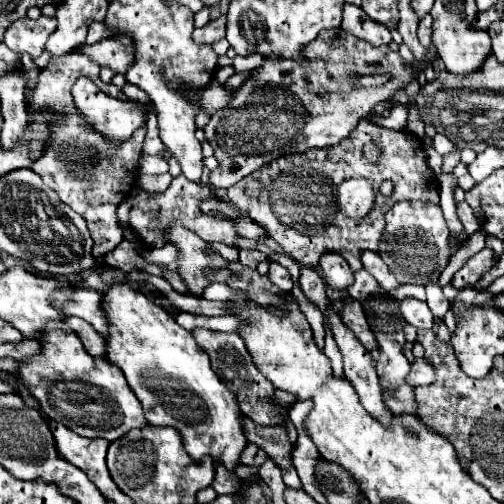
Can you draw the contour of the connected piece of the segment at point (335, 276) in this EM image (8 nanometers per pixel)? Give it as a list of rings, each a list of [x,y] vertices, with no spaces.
[[[326,252],[320,258],[320,270],[324,274],[326,284],[334,290],[346,290],[354,280],[354,274],[348,262],[338,252]]]

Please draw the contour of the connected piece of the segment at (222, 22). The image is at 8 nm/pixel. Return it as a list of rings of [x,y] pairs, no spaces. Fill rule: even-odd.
[[[220,16],[202,28],[194,28],[192,32],[192,40],[196,44],[214,44],[224,36],[226,36],[226,16]]]

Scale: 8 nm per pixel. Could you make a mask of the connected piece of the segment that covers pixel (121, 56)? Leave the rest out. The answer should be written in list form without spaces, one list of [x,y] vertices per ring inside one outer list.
[[[118,36],[118,38],[106,38],[98,44],[84,44],[80,48],[80,54],[90,56],[90,60],[98,62],[100,66],[108,66],[116,72],[126,72],[126,68],[132,66],[134,62],[134,48],[132,48],[132,38],[130,36]]]

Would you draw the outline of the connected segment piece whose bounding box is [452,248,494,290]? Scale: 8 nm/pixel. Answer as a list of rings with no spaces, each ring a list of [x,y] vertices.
[[[484,248],[484,250],[480,250],[478,254],[474,254],[456,274],[454,274],[454,278],[452,278],[452,286],[456,288],[456,290],[462,290],[462,288],[466,288],[466,286],[470,286],[470,284],[476,284],[490,268],[492,268],[492,250],[490,248]]]

